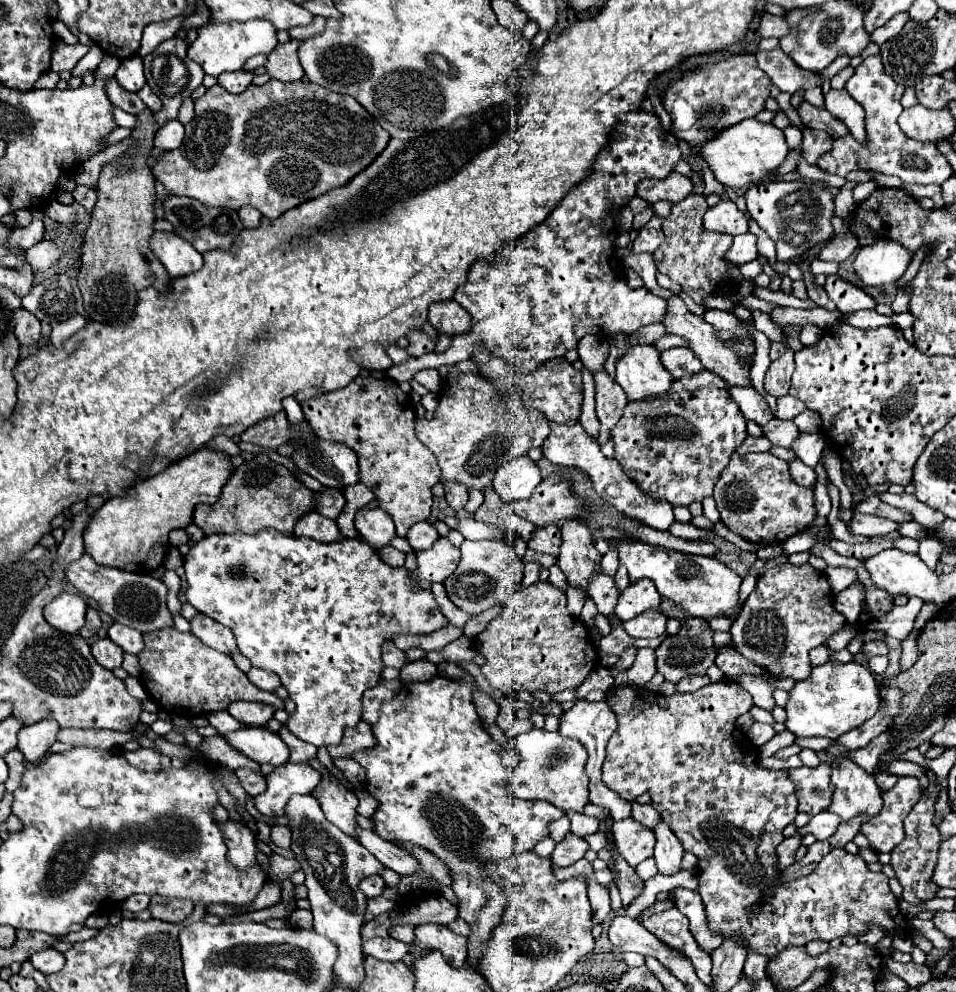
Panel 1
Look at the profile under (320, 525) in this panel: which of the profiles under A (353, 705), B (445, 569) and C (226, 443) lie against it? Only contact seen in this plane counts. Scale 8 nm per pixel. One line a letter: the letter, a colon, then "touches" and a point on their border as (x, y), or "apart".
A: touches (317, 540)
B: apart
C: apart

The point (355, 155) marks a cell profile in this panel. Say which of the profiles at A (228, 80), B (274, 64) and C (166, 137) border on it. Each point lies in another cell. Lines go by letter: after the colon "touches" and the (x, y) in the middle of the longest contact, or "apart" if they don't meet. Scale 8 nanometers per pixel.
A: touches (232, 92)
B: touches (284, 80)
C: touches (181, 143)

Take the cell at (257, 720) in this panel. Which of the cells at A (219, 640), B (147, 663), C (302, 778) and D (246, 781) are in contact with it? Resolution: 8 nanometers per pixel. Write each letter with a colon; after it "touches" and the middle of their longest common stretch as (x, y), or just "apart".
A: apart
B: touches (253, 700)
C: apart
D: apart

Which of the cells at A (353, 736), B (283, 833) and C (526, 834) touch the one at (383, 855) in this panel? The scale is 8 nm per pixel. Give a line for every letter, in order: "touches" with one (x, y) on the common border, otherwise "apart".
A: apart
B: apart
C: touches (383, 837)

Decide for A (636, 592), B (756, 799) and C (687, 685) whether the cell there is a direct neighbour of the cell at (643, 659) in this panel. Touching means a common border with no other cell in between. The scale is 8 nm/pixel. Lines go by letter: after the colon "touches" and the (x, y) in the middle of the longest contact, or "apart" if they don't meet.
A: apart
B: touches (636, 687)
C: apart

